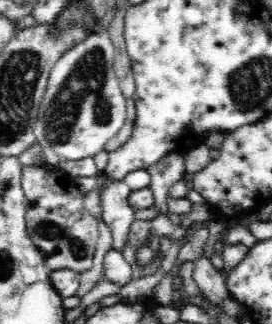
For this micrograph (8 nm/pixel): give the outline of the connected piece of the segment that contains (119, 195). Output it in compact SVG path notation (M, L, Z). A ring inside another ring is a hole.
M110 180L101 187L102 219L111 229L113 248L121 253L137 214L129 204L131 191L123 180Z

